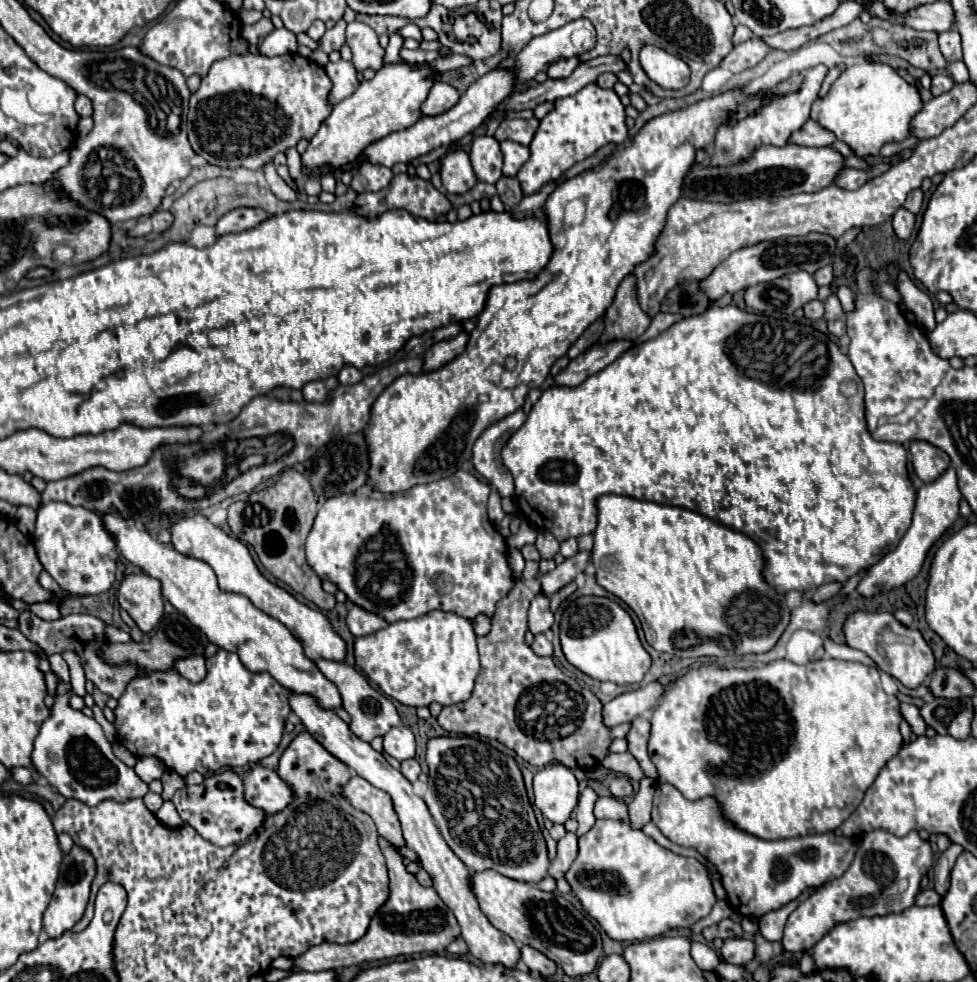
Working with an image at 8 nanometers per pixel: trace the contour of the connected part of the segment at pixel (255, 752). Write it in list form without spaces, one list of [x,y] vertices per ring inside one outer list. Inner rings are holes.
[[[218,650],[212,658],[206,660],[206,666],[208,676],[198,684],[186,680],[176,670],[168,670],[150,672],[146,676],[134,678],[126,686],[114,710],[114,726],[118,732],[118,740],[134,756],[156,756],[164,760],[168,770],[174,770],[180,776],[186,776],[192,770],[208,776],[226,766],[242,768],[248,764],[256,764],[278,748],[284,720],[290,714],[288,690],[284,690],[268,672],[256,674],[244,668],[234,652]]]

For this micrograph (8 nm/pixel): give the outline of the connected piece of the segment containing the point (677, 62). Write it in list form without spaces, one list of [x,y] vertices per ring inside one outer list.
[[[652,44],[640,48],[640,64],[648,78],[664,90],[680,90],[690,80],[690,68],[684,60]]]

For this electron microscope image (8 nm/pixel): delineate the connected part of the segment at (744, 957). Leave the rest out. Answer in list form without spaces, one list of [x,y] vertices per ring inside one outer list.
[[[732,938],[732,940],[724,940],[722,946],[722,958],[728,964],[736,964],[736,966],[744,966],[754,958],[754,942],[748,938]]]

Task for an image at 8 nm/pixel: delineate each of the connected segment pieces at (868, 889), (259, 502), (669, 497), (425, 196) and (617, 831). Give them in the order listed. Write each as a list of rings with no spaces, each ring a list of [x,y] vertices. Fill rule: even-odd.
[[[872,830],[864,834],[850,868],[840,878],[830,880],[828,884],[818,888],[788,916],[782,938],[784,950],[808,950],[838,922],[848,922],[862,916],[886,916],[912,908],[914,898],[920,892],[920,880],[932,868],[932,860],[932,848],[918,836],[918,832],[910,832],[902,838],[892,836],[884,830]]]
[[[290,468],[270,488],[252,492],[248,496],[248,504],[232,504],[228,508],[228,526],[240,538],[240,542],[250,544],[254,548],[262,566],[274,578],[286,582],[294,592],[314,602],[320,610],[332,610],[336,606],[334,594],[322,590],[322,580],[316,576],[316,572],[312,572],[312,568],[308,568],[304,556],[304,540],[312,528],[312,520],[316,518],[316,508],[318,502],[310,482],[304,474]]]
[[[732,304],[724,308],[710,308],[704,316],[692,316],[672,324],[654,340],[628,348],[608,368],[588,376],[588,380],[576,388],[546,388],[540,400],[532,406],[522,428],[512,434],[502,450],[502,462],[514,476],[516,506],[520,512],[534,528],[552,532],[558,542],[594,532],[598,516],[596,498],[604,494],[620,494],[638,500],[652,500],[664,506],[678,506],[722,522],[722,526],[752,538],[760,546],[766,562],[762,570],[764,580],[780,594],[790,590],[808,592],[828,582],[846,582],[850,576],[872,568],[884,554],[898,546],[910,526],[916,504],[916,488],[908,478],[906,450],[902,444],[876,442],[870,436],[866,428],[862,384],[850,358],[842,354],[840,346],[812,326],[750,314]],[[842,380],[858,380],[856,396],[846,398],[840,394]]]
[[[396,174],[392,178],[392,182],[382,188],[380,192],[366,192],[366,194],[358,194],[356,200],[354,200],[354,206],[358,210],[364,210],[368,218],[376,218],[388,210],[398,210],[398,208],[404,208],[408,210],[412,216],[416,218],[424,218],[424,220],[430,220],[430,222],[436,222],[440,216],[448,214],[448,210],[452,208],[452,204],[448,202],[448,198],[438,192],[430,180],[422,180],[420,176],[408,176],[408,174]]]
[[[596,820],[594,828],[578,838],[578,858],[570,866],[566,880],[586,912],[594,916],[614,940],[648,940],[672,928],[690,928],[694,922],[708,916],[716,904],[708,870],[700,860],[678,856],[658,846],[642,830],[634,830],[630,824],[620,820]]]

